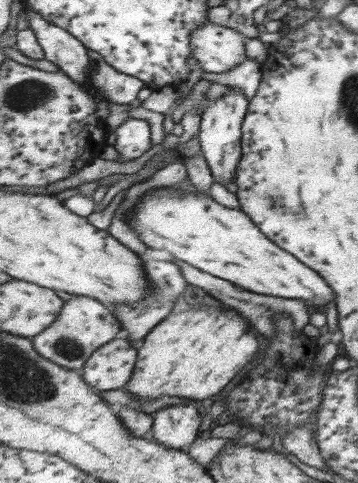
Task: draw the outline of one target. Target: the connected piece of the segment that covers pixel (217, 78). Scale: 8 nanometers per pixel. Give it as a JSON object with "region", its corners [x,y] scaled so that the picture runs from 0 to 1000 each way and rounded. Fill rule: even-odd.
{"region":[[[687,122],[673,128],[659,141],[640,145],[637,149],[564,149],[559,164],[589,166],[615,176],[668,178],[687,193],[693,209],[704,209],[715,201],[729,166],[735,159],[735,133],[729,128]]]}

